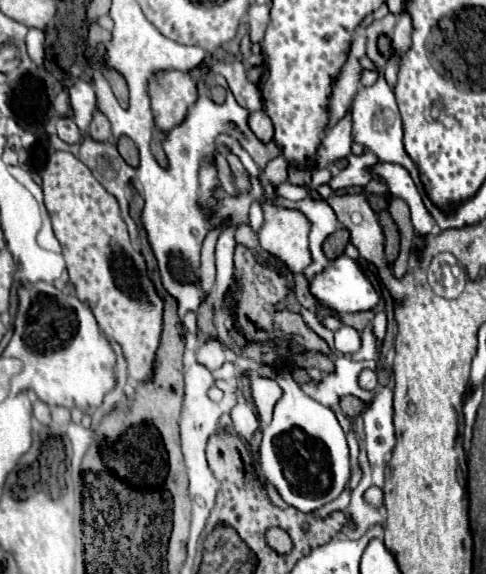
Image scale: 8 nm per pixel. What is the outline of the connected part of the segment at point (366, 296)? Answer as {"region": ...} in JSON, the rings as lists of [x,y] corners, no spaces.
{"region":[[[346,254],[336,258],[328,270],[324,270],[310,284],[312,294],[336,312],[362,312],[378,304],[378,292]]]}

